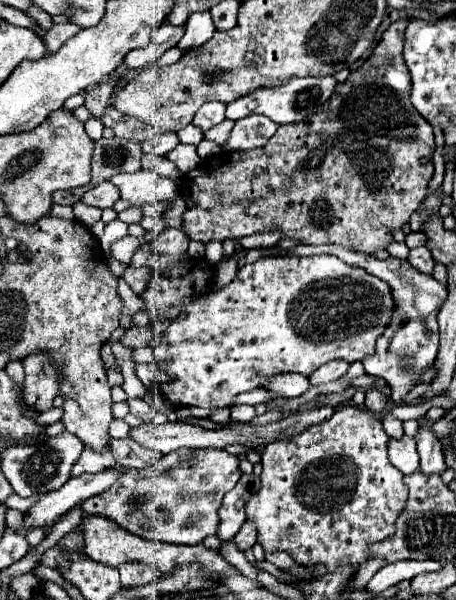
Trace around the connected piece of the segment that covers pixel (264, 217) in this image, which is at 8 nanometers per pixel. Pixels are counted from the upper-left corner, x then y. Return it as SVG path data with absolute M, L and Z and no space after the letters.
M400 18L394 24L388 26L388 30L382 34L380 42L376 44L376 48L372 50L370 58L356 70L350 72L348 80L338 84L334 90L334 98L330 102L326 102L314 116L306 118L306 122L296 122L296 124L286 124L280 126L278 132L268 140L266 146L254 148L254 150L246 150L246 152L222 152L210 160L202 160L200 166L196 166L194 170L190 170L182 180L184 180L184 188L182 188L182 196L184 202L188 206L188 210L182 214L182 232L190 238L190 240L198 240L198 242L210 242L210 240L238 240L256 232L266 232L270 228L280 226L284 230L284 236L296 238L302 244L342 244L346 248L352 248L356 252L364 252L364 254L374 254L376 250L384 250L388 242L392 242L392 232L402 228L412 212L422 204L422 200L426 198L426 190L428 190L428 182L434 174L434 164L432 164L432 154L434 154L434 132L432 126L422 118L422 114L418 114L418 110L414 110L412 102L410 102L410 72L406 70L406 64L402 62L402 46L404 46L404 30L408 26L408 18Z

